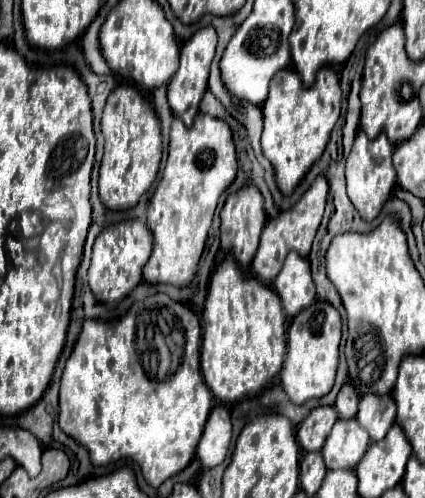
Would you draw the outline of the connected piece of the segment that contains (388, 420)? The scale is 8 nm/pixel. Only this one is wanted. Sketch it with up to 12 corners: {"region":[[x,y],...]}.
{"region":[[362,396],[356,418],[378,442],[394,424],[390,396]]}

